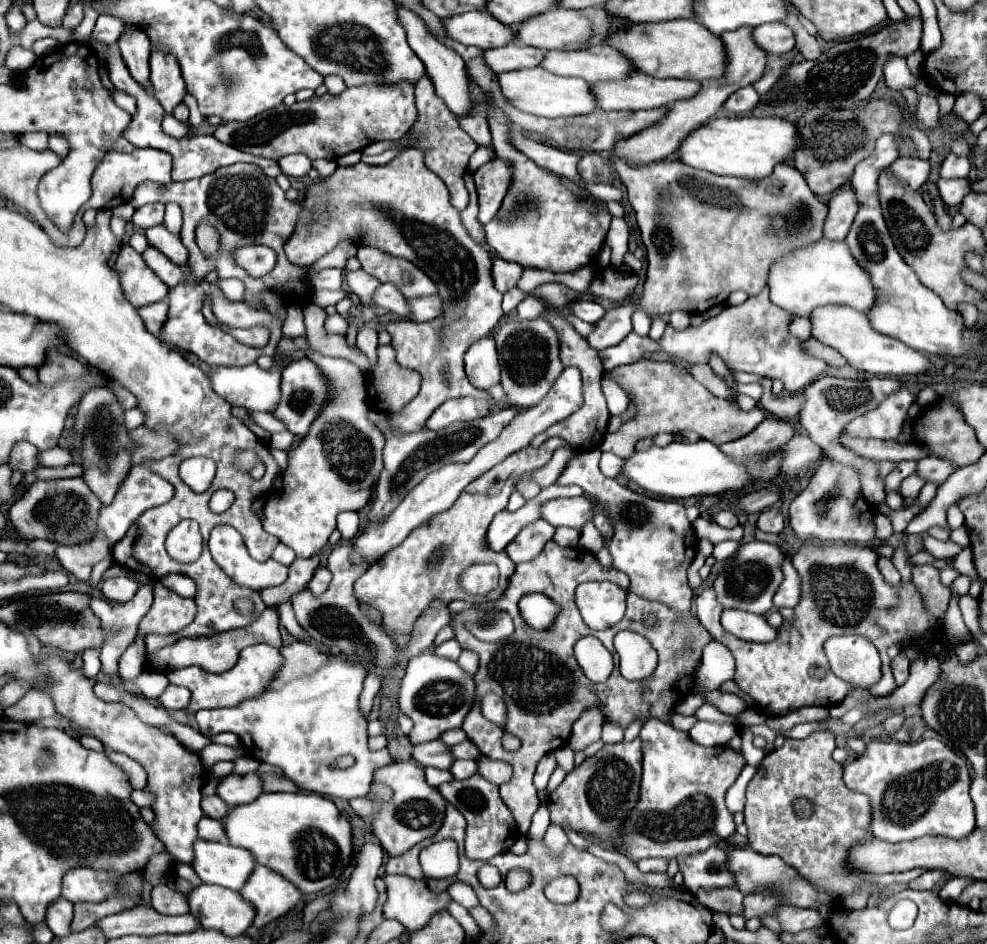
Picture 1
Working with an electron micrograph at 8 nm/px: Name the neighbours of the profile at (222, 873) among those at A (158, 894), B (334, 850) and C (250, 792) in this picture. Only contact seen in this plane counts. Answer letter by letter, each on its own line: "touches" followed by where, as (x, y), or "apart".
A: apart
B: touches (244, 849)
C: apart

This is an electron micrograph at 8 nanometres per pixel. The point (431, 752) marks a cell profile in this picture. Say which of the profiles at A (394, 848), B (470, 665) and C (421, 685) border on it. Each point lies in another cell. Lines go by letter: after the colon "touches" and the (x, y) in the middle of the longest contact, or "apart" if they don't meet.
A: touches (416, 763)
B: apart
C: touches (424, 742)

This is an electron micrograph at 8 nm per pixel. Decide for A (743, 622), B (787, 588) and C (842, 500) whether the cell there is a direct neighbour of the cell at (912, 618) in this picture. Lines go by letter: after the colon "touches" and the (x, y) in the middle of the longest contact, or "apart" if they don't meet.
A: touches (739, 637)
B: touches (799, 582)
C: touches (837, 542)

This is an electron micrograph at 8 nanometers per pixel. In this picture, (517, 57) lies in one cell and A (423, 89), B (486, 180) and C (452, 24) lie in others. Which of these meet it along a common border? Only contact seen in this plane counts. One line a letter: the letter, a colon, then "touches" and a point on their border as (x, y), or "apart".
A: apart
B: apart
C: touches (500, 46)

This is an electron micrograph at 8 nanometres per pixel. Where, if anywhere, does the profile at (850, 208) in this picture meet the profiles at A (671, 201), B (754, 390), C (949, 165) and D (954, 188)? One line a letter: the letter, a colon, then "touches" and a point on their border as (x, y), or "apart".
A: touches (824, 219)
B: apart
C: apart
D: apart

